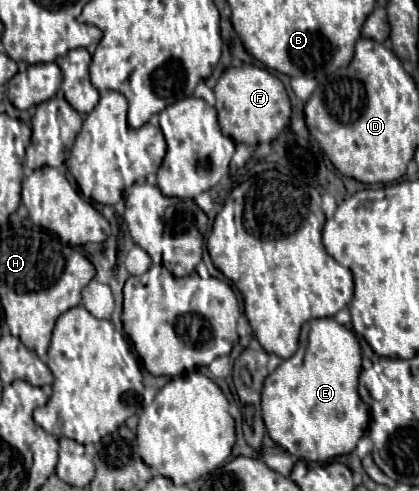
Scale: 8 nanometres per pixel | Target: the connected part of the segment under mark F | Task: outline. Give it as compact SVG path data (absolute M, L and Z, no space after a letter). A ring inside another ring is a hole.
M245 64L239 68L225 70L215 86L215 98L221 132L233 142L249 146L271 142L289 124L291 118L291 104L283 82L269 70L259 66Z

